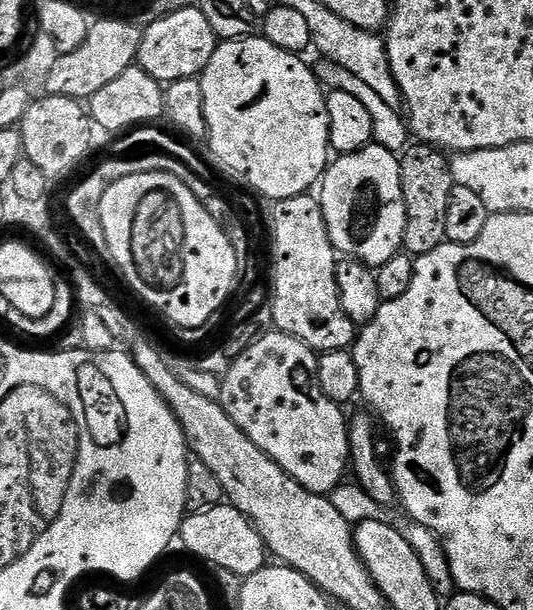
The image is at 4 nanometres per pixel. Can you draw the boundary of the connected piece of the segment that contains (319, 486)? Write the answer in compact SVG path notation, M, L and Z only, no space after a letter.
M270 330L260 336L249 348L240 349L239 358L227 370L220 381L221 396L219 403L223 411L267 454L282 468L299 486L308 492L320 496L331 493L338 484L346 479L345 468L350 467L348 432L346 413L342 405L331 402L327 394L323 394L323 386L319 386L317 373L318 353L308 348L302 340L288 336L285 332Z

